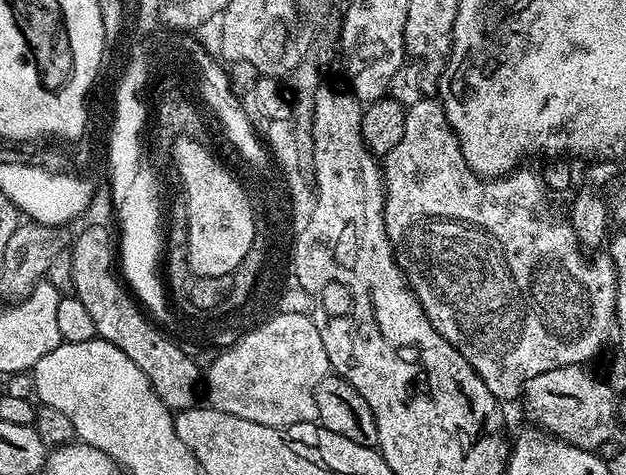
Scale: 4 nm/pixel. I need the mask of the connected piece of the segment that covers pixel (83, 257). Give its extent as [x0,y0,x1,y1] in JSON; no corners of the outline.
[69,225,201,412]

